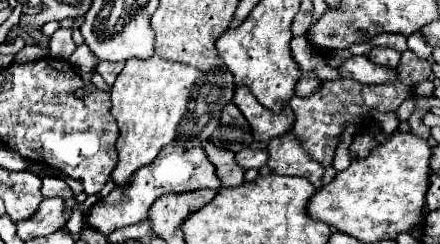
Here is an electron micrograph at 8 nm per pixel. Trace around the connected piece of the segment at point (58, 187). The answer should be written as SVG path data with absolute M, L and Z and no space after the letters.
M43 177L41 193L43 197L71 197L73 195L69 185L59 177Z

